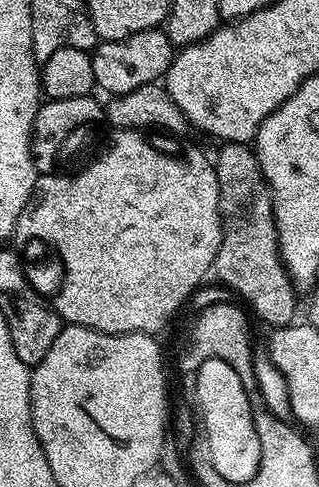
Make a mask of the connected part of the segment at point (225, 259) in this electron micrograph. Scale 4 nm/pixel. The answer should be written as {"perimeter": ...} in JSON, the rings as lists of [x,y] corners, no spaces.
{"perimeter":[[[228,141],[217,146],[218,154],[213,154],[212,164],[218,184],[218,206],[222,212],[222,242],[214,260],[213,272],[248,306],[255,318],[259,317],[270,327],[289,325],[295,320],[298,297],[294,284],[286,273],[282,257],[278,253],[278,232],[274,226],[274,203],[270,200],[270,189],[260,171],[258,156],[249,144],[241,141]]]}

